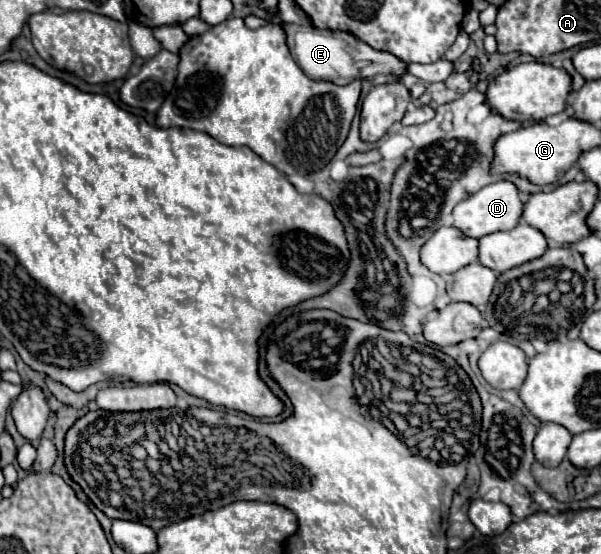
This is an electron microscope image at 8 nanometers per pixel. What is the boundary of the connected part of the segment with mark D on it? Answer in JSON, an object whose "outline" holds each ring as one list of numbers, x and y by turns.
{"outline":[[511,181,491,183,491,185,483,187,481,191,477,191,475,195,461,201,453,209,453,219,455,219,453,225,459,231,463,231,465,235,477,237,477,239,481,239,489,233,495,233,495,231,505,231,505,229,517,227,521,217,523,217,523,201,519,199,519,189]]}

